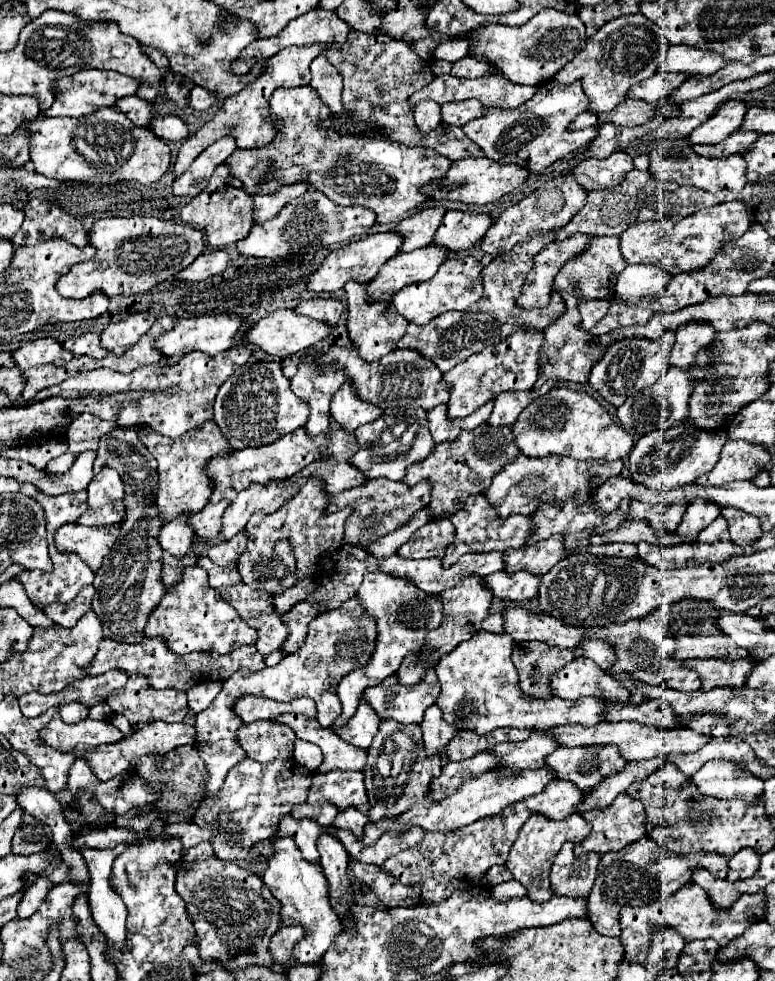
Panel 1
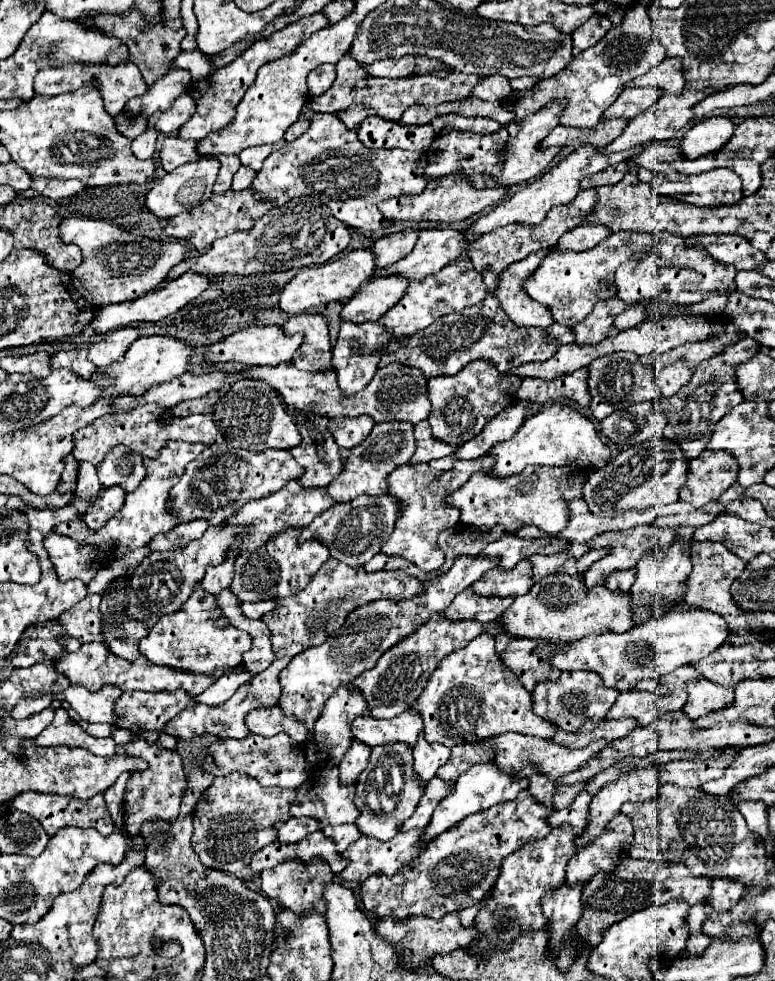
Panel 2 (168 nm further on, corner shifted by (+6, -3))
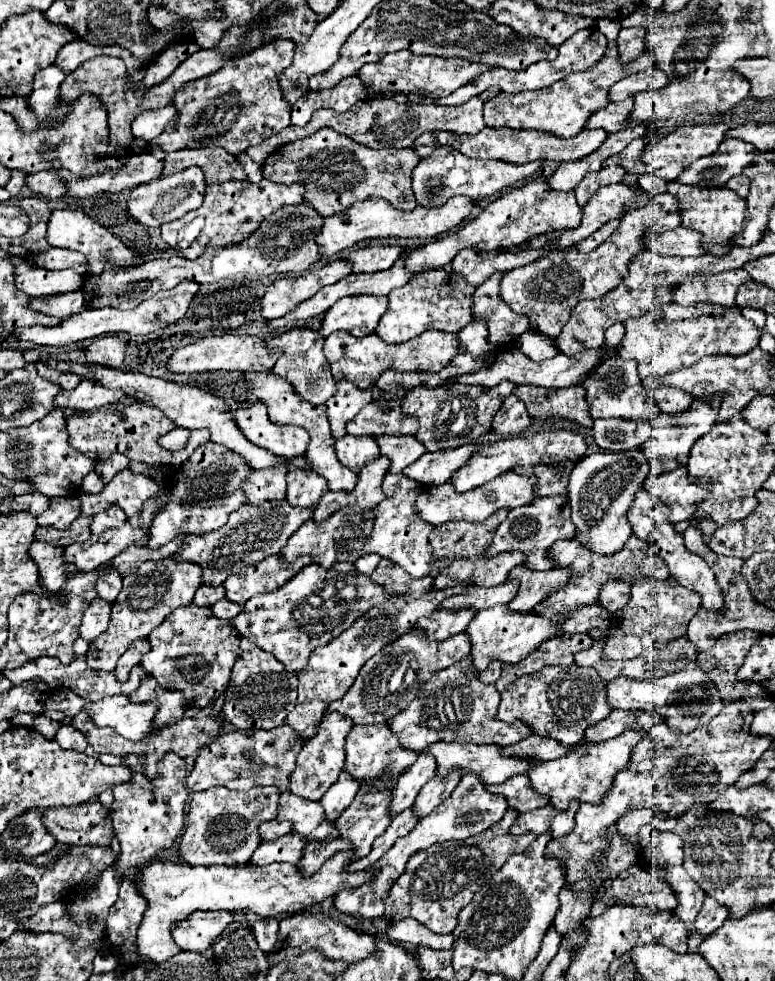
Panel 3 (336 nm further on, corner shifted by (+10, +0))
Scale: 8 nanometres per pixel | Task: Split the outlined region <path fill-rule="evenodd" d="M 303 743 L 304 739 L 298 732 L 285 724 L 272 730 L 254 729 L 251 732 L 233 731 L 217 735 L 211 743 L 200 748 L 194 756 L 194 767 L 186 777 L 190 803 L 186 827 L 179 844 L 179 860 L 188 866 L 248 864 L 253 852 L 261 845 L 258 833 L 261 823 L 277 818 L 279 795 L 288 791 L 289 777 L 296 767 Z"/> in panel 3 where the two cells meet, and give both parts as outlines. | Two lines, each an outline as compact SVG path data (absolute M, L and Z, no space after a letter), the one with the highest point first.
M288 724L272 730L254 729L251 732L233 731L217 735L194 756L194 767L186 777L187 789L195 793L204 792L213 786L223 786L235 791L273 786L279 788L280 792L286 792L303 743L304 739Z
M213 786L204 792L190 792L186 827L184 827L183 838L181 838L178 850L179 860L188 866L241 866L248 864L253 852L261 845L261 837L258 833L261 823L277 818L280 794L279 788L273 786L257 786L249 791L235 791L223 786Z

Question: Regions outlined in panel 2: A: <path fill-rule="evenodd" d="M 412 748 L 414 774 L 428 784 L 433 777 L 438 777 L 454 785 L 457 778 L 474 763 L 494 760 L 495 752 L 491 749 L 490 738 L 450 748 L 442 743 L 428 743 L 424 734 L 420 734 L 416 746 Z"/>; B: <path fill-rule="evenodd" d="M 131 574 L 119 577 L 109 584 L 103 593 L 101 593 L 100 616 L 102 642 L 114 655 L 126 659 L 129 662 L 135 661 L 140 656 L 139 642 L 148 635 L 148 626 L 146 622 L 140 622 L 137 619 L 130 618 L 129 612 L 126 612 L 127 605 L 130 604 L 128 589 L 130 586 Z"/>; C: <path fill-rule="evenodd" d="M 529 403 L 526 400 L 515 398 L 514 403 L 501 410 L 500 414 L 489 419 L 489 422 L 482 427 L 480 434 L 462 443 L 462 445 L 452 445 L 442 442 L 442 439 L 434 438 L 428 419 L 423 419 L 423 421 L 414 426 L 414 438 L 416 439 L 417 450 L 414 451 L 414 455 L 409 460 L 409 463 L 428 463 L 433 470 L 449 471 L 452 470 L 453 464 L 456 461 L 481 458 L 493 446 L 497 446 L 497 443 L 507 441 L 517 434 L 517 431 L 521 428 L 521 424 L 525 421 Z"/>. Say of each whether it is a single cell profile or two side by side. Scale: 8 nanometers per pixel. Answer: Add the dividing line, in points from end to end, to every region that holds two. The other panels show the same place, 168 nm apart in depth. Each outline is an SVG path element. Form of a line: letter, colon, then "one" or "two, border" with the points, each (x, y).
A: two, border (451, 748), (448, 758), (436, 771), (436, 776)
B: one
C: two, border (460, 445), (452, 454), (434, 458), (427, 462)

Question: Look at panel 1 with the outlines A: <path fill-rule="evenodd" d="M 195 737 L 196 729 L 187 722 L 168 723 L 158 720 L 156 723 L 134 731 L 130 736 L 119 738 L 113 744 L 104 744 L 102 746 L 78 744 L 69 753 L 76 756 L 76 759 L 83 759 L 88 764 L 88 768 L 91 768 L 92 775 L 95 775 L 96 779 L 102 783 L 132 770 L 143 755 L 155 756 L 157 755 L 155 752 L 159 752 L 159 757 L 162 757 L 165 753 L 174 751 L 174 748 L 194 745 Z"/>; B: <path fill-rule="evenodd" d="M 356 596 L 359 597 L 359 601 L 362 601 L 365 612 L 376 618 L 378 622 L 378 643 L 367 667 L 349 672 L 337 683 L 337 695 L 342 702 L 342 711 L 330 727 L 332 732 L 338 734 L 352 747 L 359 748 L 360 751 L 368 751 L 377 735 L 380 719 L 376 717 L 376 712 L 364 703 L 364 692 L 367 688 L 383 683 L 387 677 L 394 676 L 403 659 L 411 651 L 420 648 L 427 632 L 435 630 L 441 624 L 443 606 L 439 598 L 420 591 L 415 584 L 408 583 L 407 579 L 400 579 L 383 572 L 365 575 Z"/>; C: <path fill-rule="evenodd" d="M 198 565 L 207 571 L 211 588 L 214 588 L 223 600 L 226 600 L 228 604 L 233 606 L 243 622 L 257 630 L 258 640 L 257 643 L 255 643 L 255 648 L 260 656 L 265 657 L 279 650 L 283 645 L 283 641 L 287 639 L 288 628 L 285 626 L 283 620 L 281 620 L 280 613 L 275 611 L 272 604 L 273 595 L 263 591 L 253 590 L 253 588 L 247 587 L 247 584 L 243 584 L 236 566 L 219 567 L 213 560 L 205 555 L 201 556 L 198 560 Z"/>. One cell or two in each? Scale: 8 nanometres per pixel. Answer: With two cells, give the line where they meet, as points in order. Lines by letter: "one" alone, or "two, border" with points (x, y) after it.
A: one
B: two, border (362, 698), (353, 715), (344, 726), (335, 732)
C: one

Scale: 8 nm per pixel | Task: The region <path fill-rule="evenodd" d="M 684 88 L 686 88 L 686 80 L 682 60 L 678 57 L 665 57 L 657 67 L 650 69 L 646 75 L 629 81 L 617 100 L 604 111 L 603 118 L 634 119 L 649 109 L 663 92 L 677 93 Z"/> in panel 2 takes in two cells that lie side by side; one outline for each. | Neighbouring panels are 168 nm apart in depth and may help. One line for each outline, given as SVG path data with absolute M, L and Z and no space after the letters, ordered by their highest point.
M678 57L663 59L657 67L650 69L646 75L629 81L627 87L657 87L665 93L677 93L686 88L685 72L682 60Z
M625 86L623 92L617 97L617 100L604 111L603 118L613 119L623 117L627 120L634 119L637 115L649 109L651 104L654 103L663 92L663 90L657 87L649 86L637 88Z

